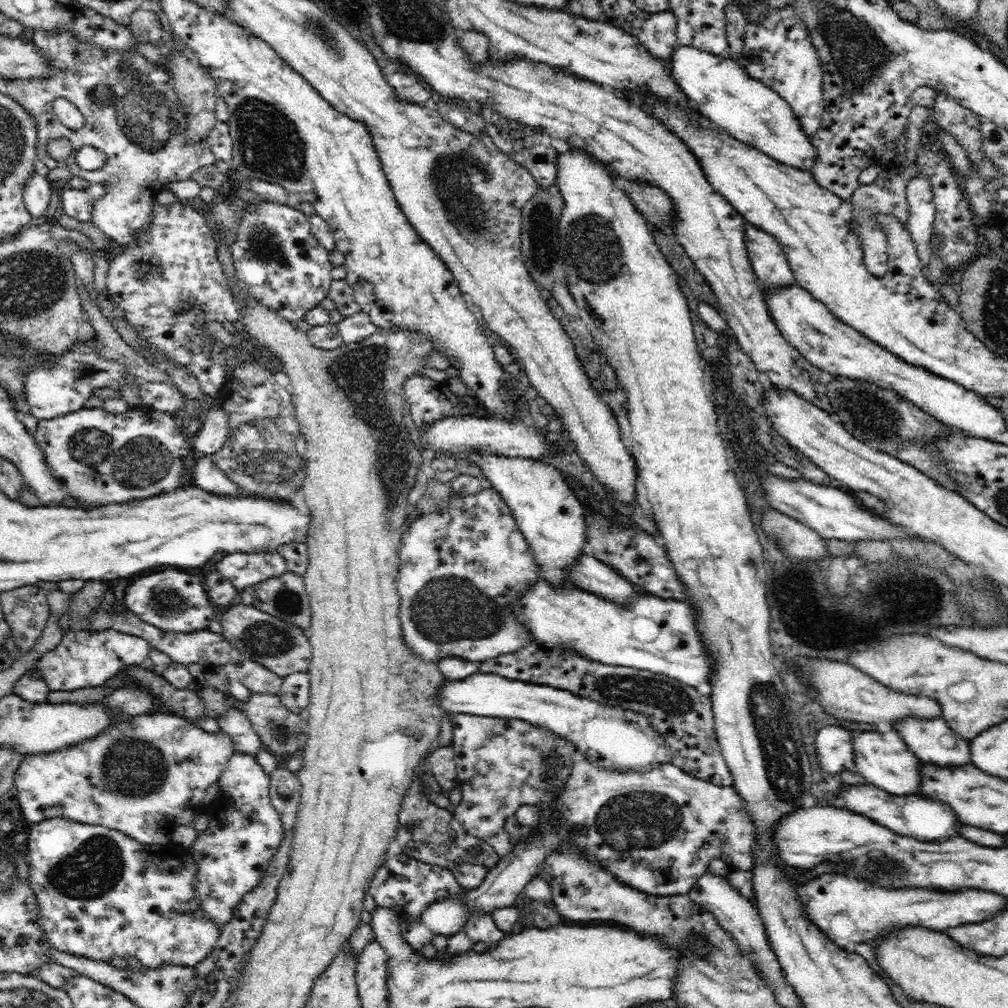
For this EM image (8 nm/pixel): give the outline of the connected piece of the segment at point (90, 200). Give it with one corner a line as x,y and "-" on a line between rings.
100,182
90,183
85,189
65,186
60,195
60,206
68,216
81,222
91,222
92,206
104,196
106,186

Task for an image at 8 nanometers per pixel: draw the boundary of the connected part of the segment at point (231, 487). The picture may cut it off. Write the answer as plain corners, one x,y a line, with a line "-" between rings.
198,455
194,462
193,472
194,484
212,494
234,497
248,495
248,497
258,497
259,500
271,500
275,504
286,503
279,496
269,498
269,496
261,496
261,494
253,494
253,492
242,490
233,480
230,480
229,476
226,476
218,468
217,464
214,464
210,455

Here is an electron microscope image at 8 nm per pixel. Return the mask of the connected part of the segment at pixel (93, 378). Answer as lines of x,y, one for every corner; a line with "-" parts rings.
95,339
83,343
74,343
69,351
51,364
51,360
44,364
36,364
32,372
28,372
25,380
24,395
30,405
31,414
38,419
53,419
70,412
80,410
86,400
93,396
96,388
114,388
125,379
133,380
133,375
118,362
110,362
96,353

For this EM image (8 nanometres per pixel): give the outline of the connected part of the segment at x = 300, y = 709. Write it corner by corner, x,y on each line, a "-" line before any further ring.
296,672
283,677
280,688
280,701
295,714
304,714
309,705
309,674

